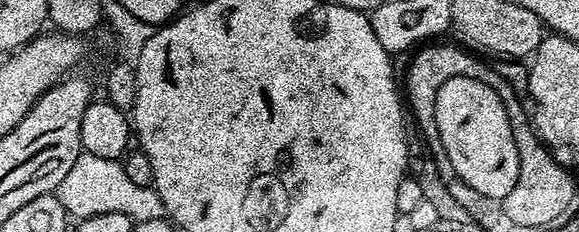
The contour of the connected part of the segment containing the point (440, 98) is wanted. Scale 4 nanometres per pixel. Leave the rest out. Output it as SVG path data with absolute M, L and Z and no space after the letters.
M480 77L447 79L435 95L435 127L453 174L467 183L467 187L475 187L475 191L499 202L514 192L515 179L519 179L519 151L515 147L515 135L511 135L503 99L499 99L488 80Z

